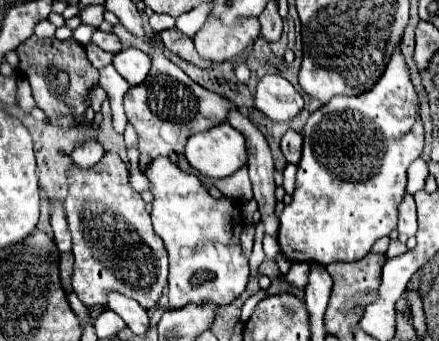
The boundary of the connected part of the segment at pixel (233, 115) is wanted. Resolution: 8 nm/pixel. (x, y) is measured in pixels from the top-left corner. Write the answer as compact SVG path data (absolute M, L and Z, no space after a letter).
M231 103L231 107L229 107L227 123L231 127L235 127L237 131L241 131L245 141L247 141L249 177L251 177L251 183L253 183L253 195L259 203L263 229L265 229L265 235L277 237L279 219L275 217L275 205L277 205L275 181L273 181L275 165L273 165L269 143L267 143L265 135L261 133L261 129L249 119L249 115L241 113L235 107L235 103Z

